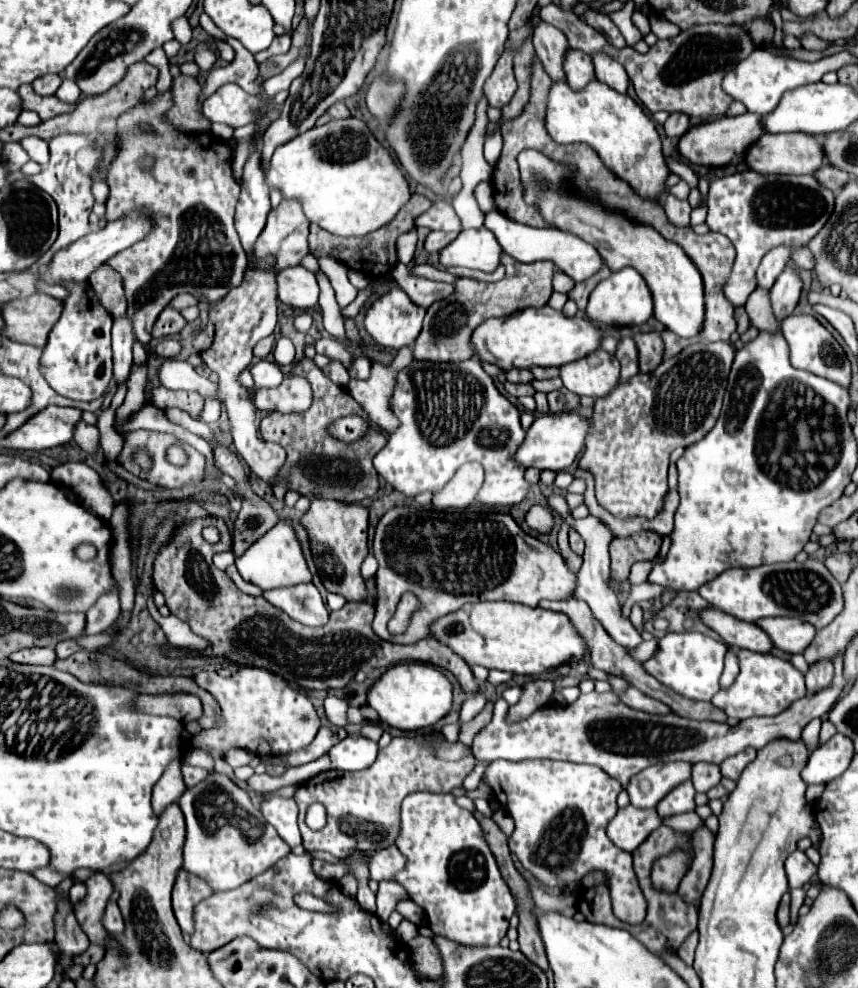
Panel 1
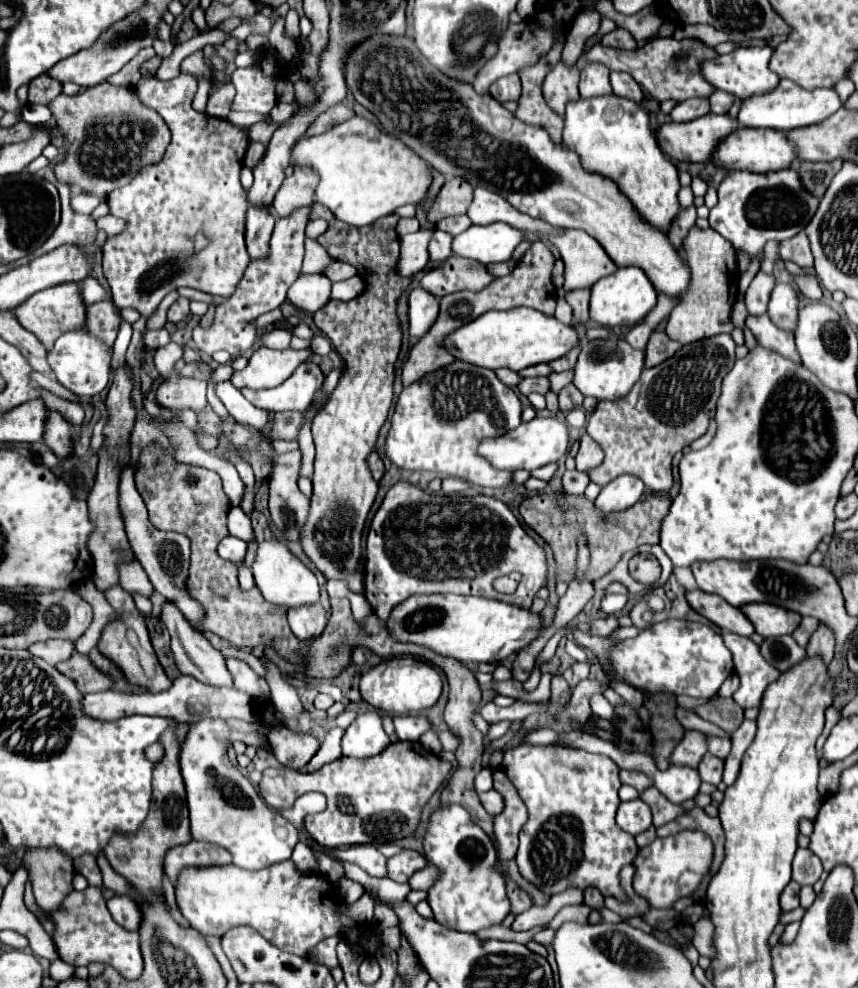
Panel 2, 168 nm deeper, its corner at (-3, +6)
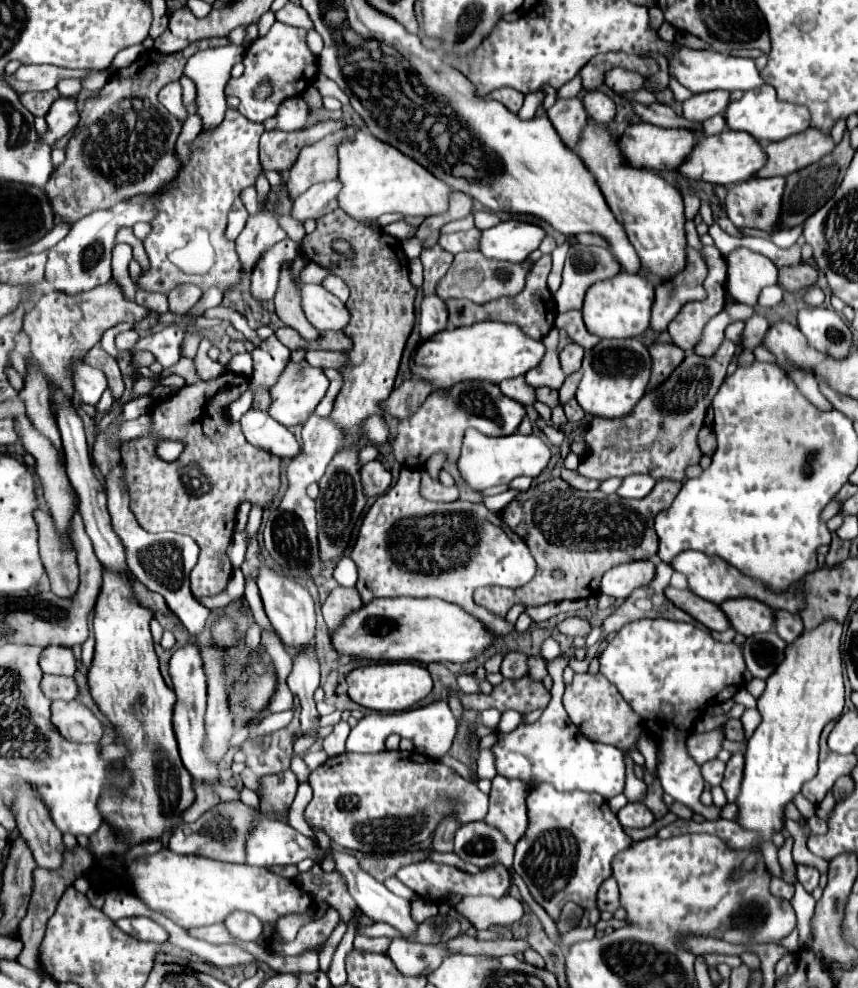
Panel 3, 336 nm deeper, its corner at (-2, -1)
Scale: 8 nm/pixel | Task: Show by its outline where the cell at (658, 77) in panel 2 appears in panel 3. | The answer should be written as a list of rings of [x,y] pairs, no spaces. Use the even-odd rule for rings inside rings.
[[[612,69],[610,73],[606,73],[606,85],[614,91],[638,91],[644,87],[644,77],[640,77],[638,73],[630,73],[624,69]]]

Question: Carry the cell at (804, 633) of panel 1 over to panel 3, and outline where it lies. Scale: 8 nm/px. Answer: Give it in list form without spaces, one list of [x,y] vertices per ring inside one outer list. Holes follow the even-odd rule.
[[[734,597],[724,601],[720,609],[726,613],[734,631],[744,637],[766,633],[774,627],[774,611],[768,605],[762,605],[762,601],[754,601],[752,597]]]

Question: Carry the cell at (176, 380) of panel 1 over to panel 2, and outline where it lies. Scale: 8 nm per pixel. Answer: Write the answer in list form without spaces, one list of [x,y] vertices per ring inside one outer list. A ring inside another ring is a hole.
[[[229,380],[217,382],[215,392],[223,400],[225,408],[229,410],[229,414],[235,418],[237,424],[247,424],[247,426],[253,426],[253,428],[261,430],[269,422],[267,410],[259,410],[251,402],[247,402],[243,398],[243,394]]]

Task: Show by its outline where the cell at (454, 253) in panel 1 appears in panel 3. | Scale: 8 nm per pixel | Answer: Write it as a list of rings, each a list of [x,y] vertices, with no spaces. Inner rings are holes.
[[[510,219],[482,231],[478,249],[486,257],[518,263],[528,259],[528,255],[538,249],[544,237],[546,237],[546,231],[542,227],[526,221]]]

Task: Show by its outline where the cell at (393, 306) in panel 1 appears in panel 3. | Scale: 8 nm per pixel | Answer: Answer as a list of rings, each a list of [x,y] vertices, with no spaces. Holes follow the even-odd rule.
[[[428,295],[420,307],[420,335],[426,341],[434,333],[448,327],[448,309],[438,295]]]

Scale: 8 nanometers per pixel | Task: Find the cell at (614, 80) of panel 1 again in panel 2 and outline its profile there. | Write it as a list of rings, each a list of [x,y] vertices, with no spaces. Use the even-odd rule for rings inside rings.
[[[613,70],[611,72],[611,86],[613,86],[613,94],[617,96],[623,96],[623,98],[631,98],[635,102],[641,102],[643,100],[643,92],[641,88],[637,86],[637,82],[631,78],[631,74],[627,72],[617,72]]]

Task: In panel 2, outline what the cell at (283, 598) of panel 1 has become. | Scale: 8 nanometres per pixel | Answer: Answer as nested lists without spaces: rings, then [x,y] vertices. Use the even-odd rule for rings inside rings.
[[[319,602],[289,610],[289,626],[299,640],[311,640],[325,630],[327,612]]]

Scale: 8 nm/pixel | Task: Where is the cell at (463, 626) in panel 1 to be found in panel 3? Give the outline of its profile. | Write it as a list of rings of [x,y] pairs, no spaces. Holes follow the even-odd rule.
[[[374,599],[358,613],[350,613],[342,627],[330,633],[332,647],[338,655],[350,655],[372,661],[418,661],[418,663],[466,663],[482,653],[492,635],[486,627],[460,609],[442,599]]]

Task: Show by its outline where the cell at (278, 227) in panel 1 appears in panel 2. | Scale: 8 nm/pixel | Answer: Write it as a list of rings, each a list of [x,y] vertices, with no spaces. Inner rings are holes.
[[[295,166],[293,176],[285,178],[279,192],[273,198],[273,208],[279,218],[291,216],[295,210],[313,204],[313,192],[317,186],[317,176],[309,168]]]

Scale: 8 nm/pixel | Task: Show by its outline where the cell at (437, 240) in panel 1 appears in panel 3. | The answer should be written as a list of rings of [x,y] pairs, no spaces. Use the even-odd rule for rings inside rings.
[[[434,245],[432,249],[422,251],[420,255],[423,265],[423,291],[424,295],[434,294],[438,281],[446,275],[448,267],[452,265],[452,253],[444,251],[440,245]]]

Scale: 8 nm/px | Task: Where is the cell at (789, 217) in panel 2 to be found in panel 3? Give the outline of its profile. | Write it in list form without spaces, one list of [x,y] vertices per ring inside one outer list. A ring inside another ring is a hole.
[[[784,177],[758,179],[728,187],[726,209],[736,227],[758,227],[772,231],[778,227],[780,201],[784,191]]]

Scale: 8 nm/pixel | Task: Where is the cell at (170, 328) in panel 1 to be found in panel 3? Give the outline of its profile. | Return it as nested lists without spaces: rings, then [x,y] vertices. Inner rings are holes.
[[[178,285],[178,289],[172,289],[172,291],[168,293],[170,311],[182,315],[182,313],[186,313],[200,297],[202,297],[202,289],[198,289],[198,285]]]

